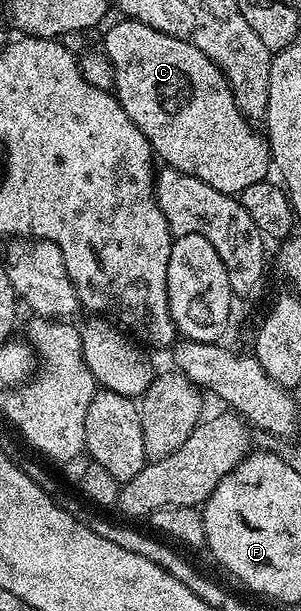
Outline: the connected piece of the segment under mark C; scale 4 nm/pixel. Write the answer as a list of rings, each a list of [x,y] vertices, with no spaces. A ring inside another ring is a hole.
[[[119,19],[104,35],[101,49],[113,63],[115,98],[125,107],[125,115],[133,119],[141,135],[151,144],[152,154],[158,160],[160,157],[164,166],[193,175],[201,183],[209,183],[209,187],[232,195],[245,191],[245,187],[253,187],[253,183],[268,180],[270,173],[267,172],[273,169],[268,138],[260,130],[259,134],[255,130],[258,128],[243,116],[223,72],[204,53],[197,51],[193,43],[165,35],[140,21]]]

